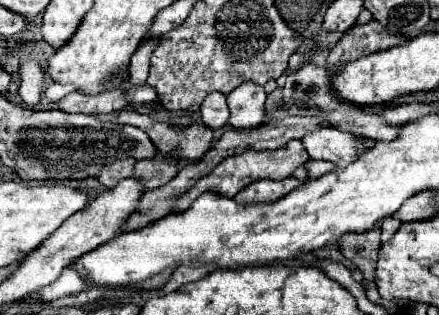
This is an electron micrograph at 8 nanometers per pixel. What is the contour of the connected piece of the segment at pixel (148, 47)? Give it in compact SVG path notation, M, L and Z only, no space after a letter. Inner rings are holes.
M157 40L143 44L131 58L131 68L129 68L129 82L133 86L143 86L147 82L147 72L149 72L149 52L157 46Z

